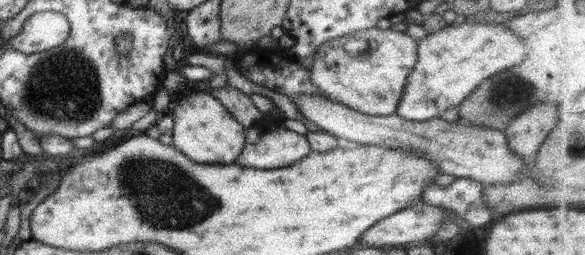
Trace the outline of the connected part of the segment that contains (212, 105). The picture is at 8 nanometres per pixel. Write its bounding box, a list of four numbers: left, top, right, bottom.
[172,93,245,164]

